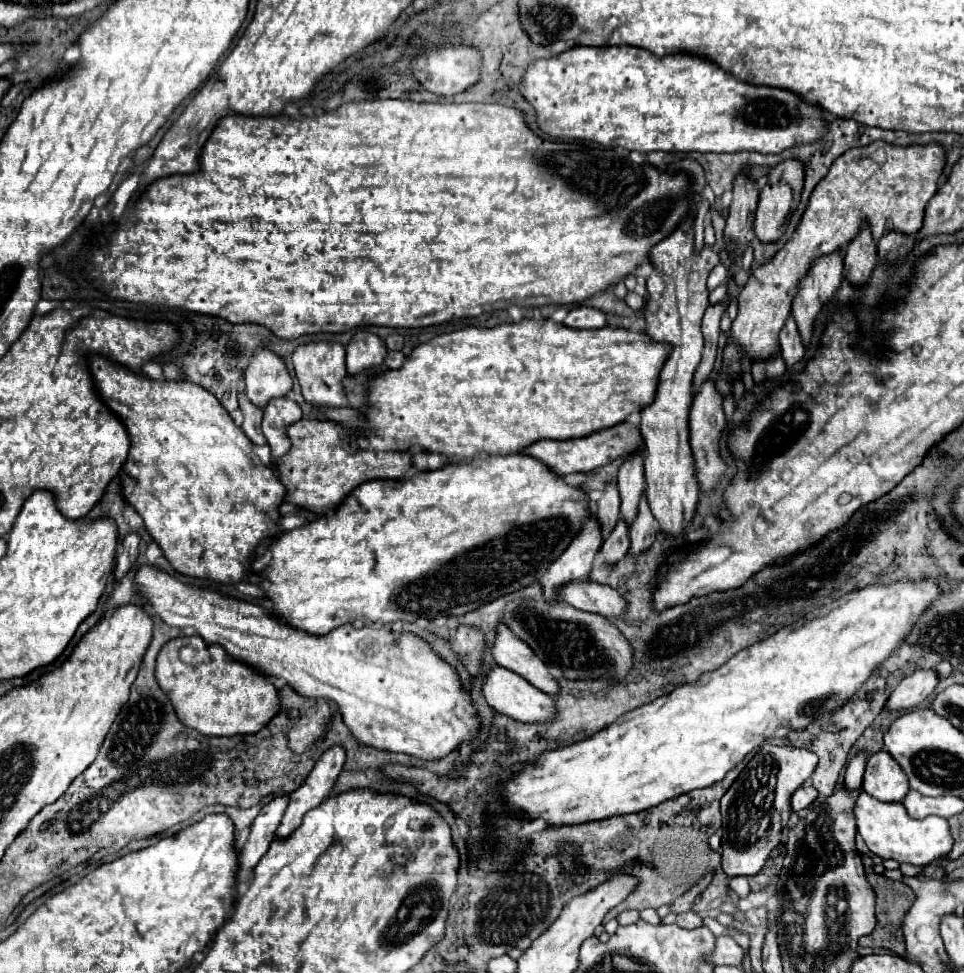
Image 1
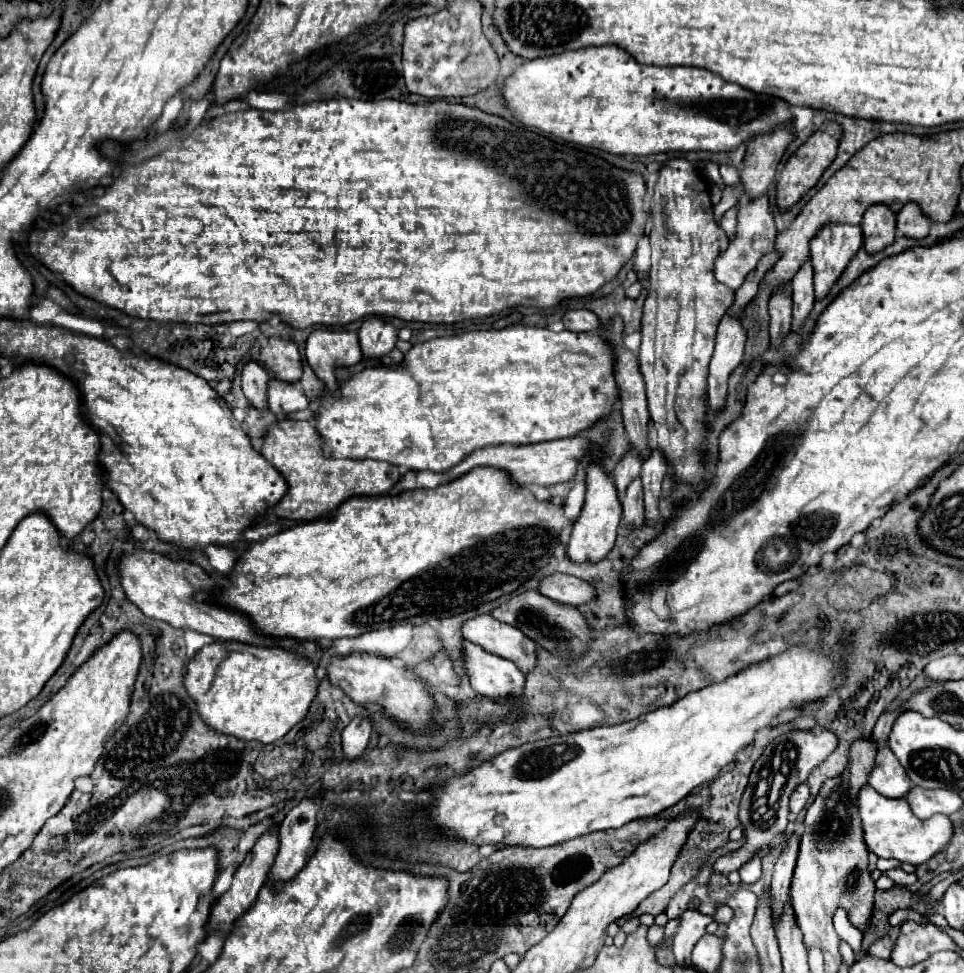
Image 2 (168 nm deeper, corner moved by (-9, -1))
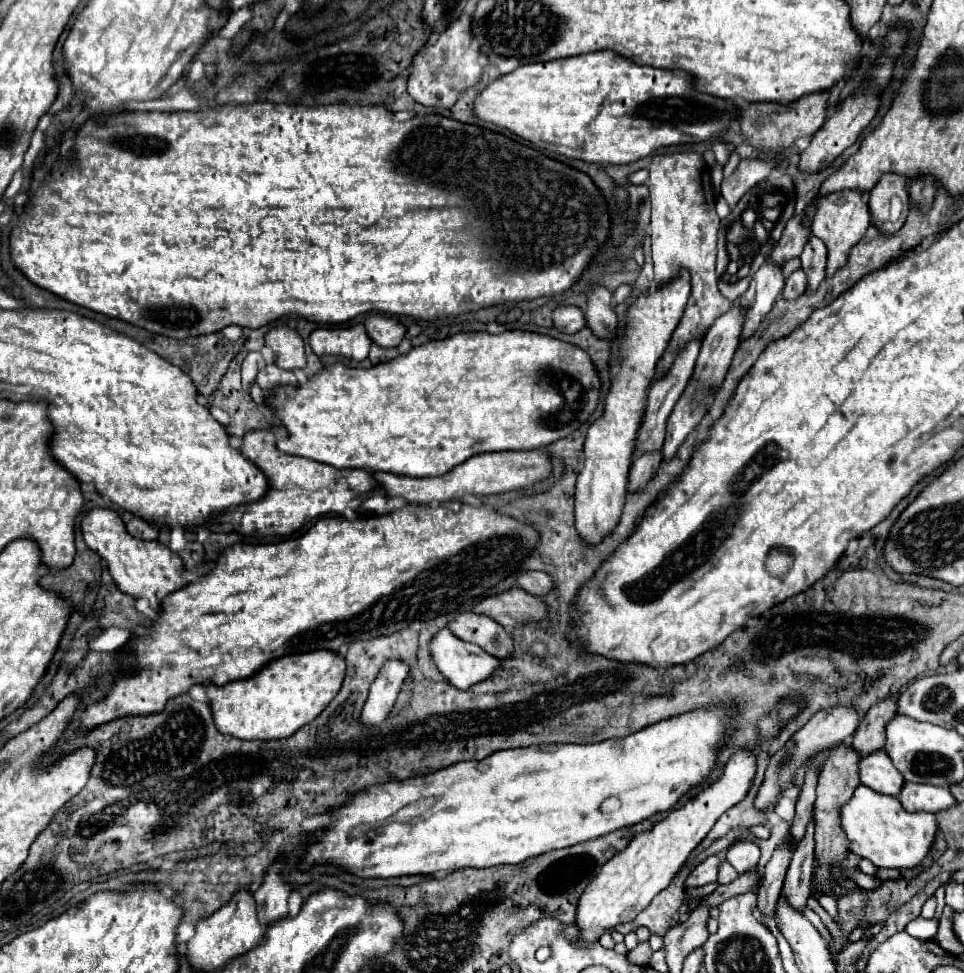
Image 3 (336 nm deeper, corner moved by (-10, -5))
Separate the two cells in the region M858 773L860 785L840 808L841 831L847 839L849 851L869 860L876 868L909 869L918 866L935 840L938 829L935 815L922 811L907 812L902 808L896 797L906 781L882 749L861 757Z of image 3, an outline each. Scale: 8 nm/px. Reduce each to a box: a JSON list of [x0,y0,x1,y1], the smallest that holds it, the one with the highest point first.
[[858,749,906,796],[840,784,938,869]]

